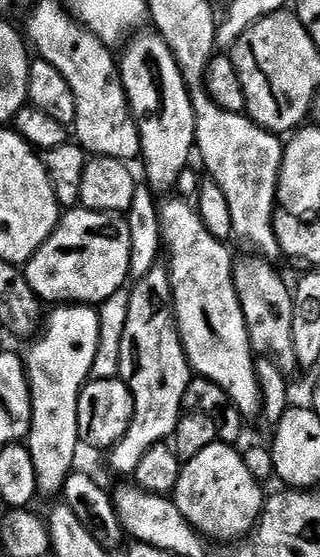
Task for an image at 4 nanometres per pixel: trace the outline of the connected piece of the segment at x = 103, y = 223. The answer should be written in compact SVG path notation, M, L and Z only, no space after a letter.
M82 205L76 206L76 211L71 211L62 216L59 220L58 227L51 234L50 238L45 241L45 245L41 245L35 250L35 254L30 256L25 263L25 274L27 276L27 283L40 300L51 302L51 305L100 305L107 301L107 299L113 297L114 294L122 292L131 279L131 245L133 237L129 233L129 225L126 218L122 214L111 215L107 211L90 211L89 208Z

